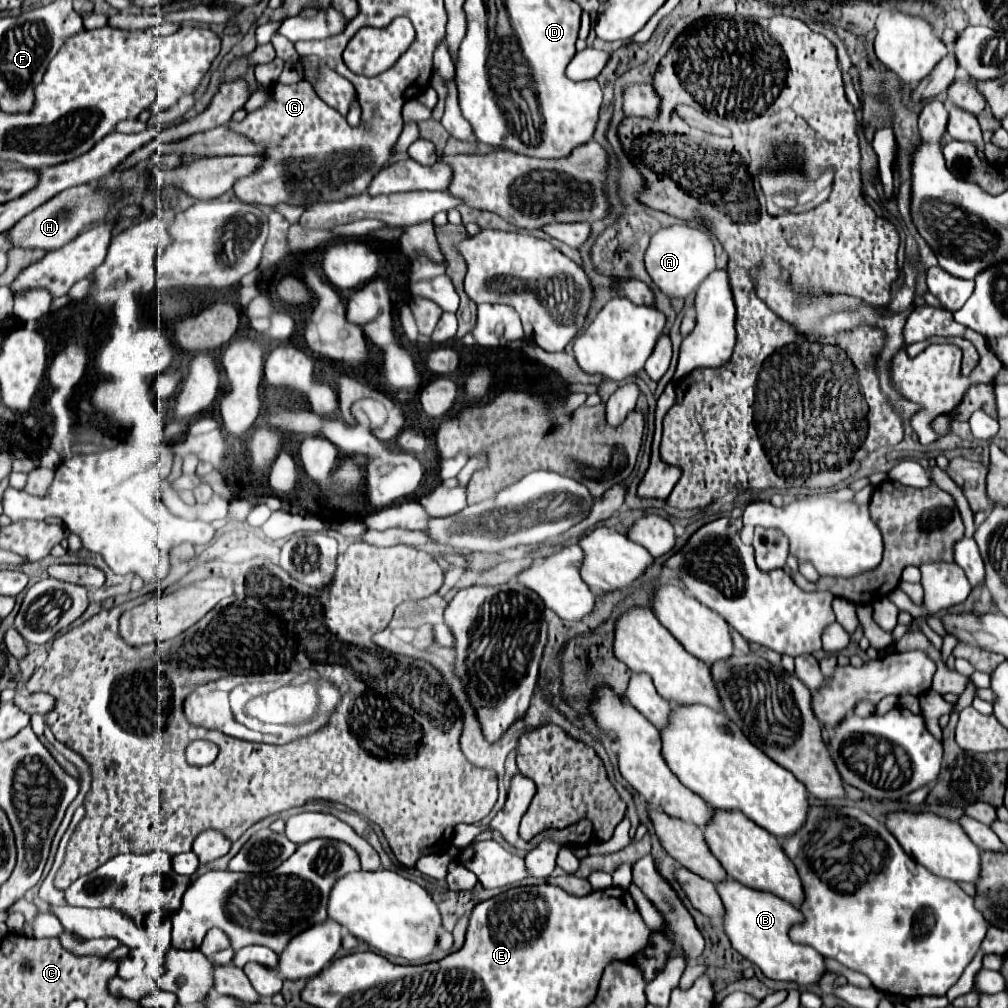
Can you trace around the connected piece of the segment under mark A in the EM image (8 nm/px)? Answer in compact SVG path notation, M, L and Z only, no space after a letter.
M675 224L669 228L661 228L653 238L645 252L645 268L657 288L669 298L687 298L693 294L699 284L717 270L713 244L705 232L705 228L691 228L687 224Z

